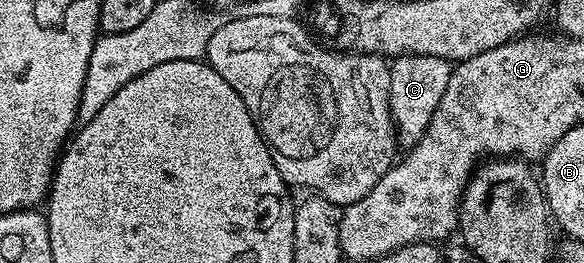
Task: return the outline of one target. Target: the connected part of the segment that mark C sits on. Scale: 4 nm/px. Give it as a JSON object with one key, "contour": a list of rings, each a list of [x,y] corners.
{"contour":[[[410,53],[395,56],[390,66],[390,113],[394,116],[396,141],[399,146],[414,146],[428,127],[436,107],[444,99],[444,87],[448,87],[451,62],[430,54]]]}

